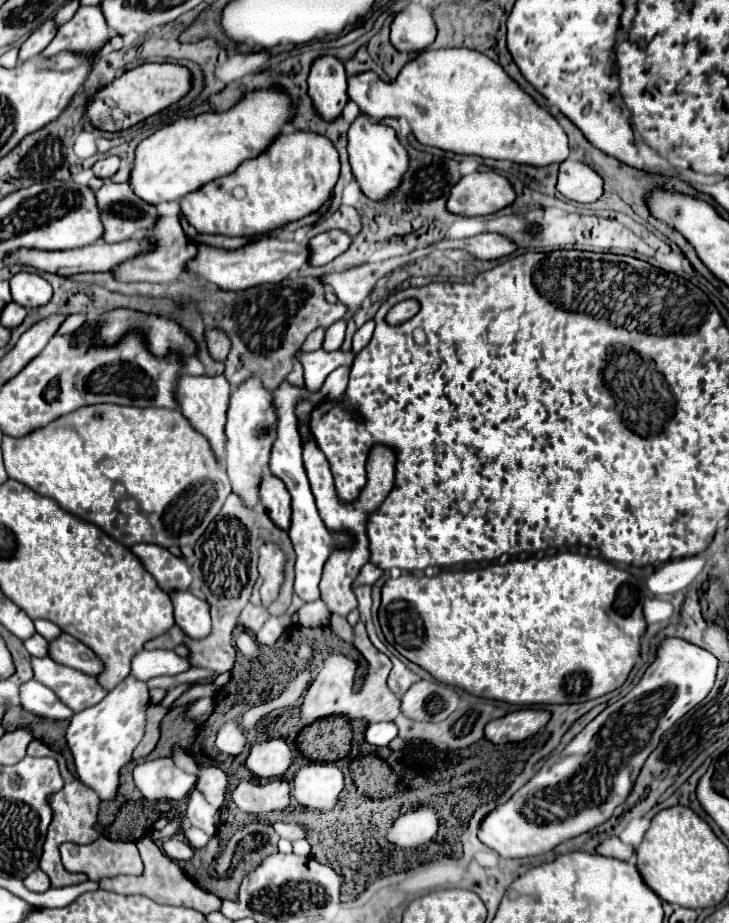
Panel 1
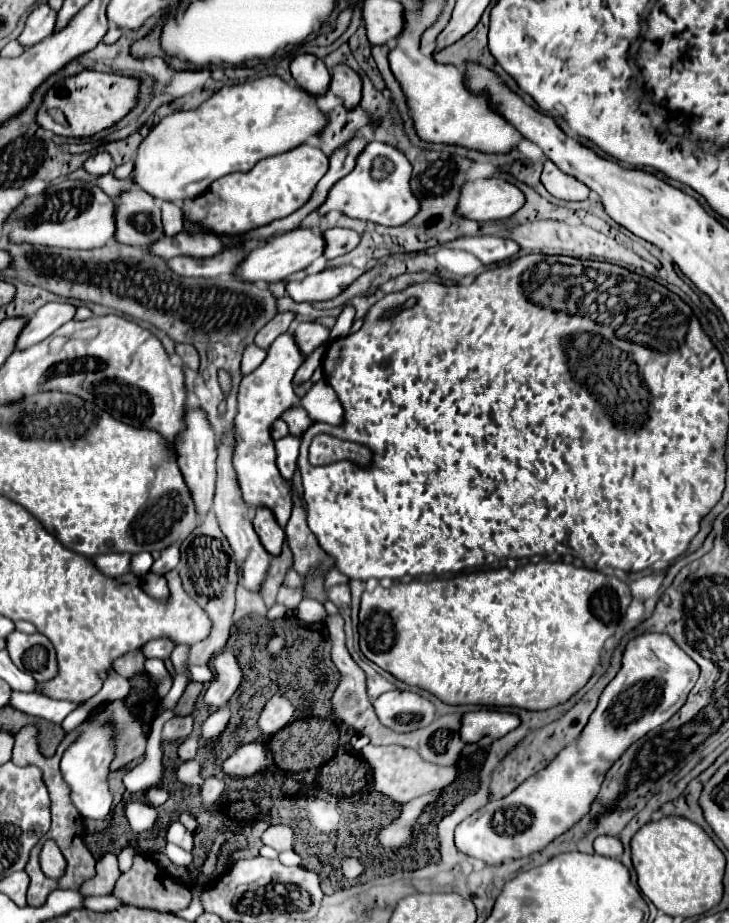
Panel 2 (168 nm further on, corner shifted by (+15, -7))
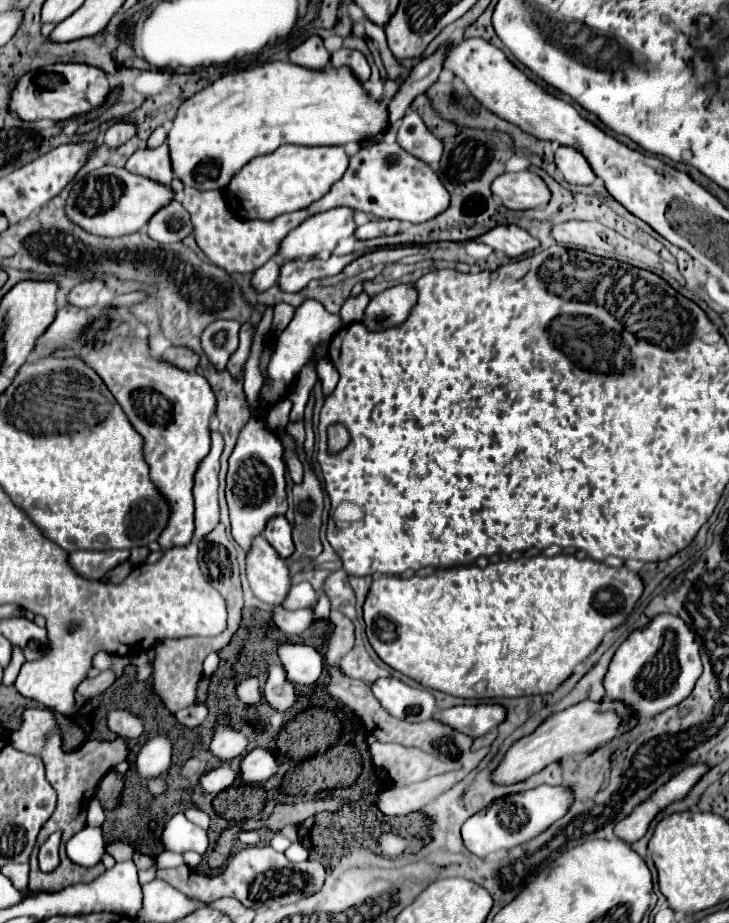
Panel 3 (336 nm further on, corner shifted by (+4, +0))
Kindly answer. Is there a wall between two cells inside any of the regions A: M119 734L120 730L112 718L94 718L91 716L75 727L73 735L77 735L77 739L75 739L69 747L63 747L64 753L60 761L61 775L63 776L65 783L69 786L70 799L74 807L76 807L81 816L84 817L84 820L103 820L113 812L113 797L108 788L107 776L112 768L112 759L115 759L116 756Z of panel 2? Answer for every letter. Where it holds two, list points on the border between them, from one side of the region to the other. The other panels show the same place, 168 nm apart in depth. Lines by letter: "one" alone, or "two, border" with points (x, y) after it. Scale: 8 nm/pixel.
A: one

